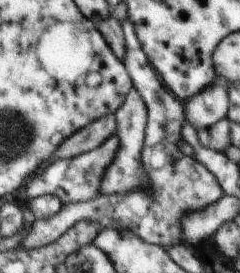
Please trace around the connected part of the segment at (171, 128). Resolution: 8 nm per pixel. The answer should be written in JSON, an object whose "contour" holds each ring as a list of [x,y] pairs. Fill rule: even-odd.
{"contour":[[[125,20],[121,27],[125,36],[125,58],[122,60],[133,87],[143,98],[148,109],[147,127],[143,142],[142,162],[147,172],[147,186],[134,193],[123,195],[103,195],[79,203],[68,203],[50,218],[36,219],[29,231],[23,236],[18,248],[32,250],[54,242],[76,222],[86,219],[94,221],[99,230],[131,230],[143,241],[167,246],[184,243],[181,236],[181,218],[186,213],[204,209],[220,200],[224,192],[217,178],[194,157],[186,156],[178,149],[181,130],[185,123],[185,107],[171,91],[164,89],[160,76],[146,56],[138,40],[134,25]]]}

